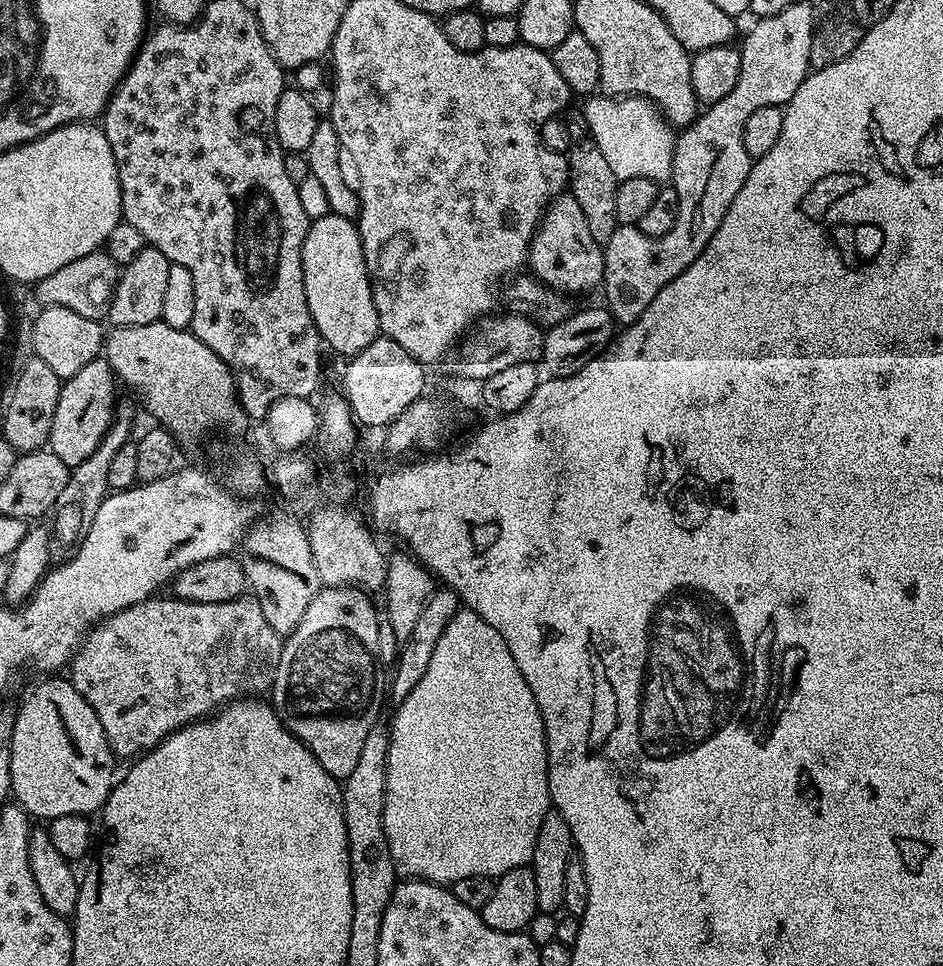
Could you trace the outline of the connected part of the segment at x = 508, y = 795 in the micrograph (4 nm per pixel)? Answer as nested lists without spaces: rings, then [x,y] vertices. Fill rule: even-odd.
[[[467,610],[456,612],[454,618],[450,618],[450,626],[442,630],[438,646],[434,646],[434,654],[430,658],[430,666],[426,666],[426,674],[422,674],[422,682],[418,682],[418,686],[410,690],[410,694],[395,711],[396,717],[390,720],[384,829],[386,838],[390,842],[390,854],[394,858],[397,873],[404,878],[428,880],[432,884],[450,886],[458,882],[458,878],[475,876],[499,878],[510,870],[531,865],[538,830],[550,811],[548,743],[538,702],[534,702],[534,694],[530,694],[530,686],[526,686],[526,678],[522,678],[522,670],[518,670],[518,665],[514,663],[514,654],[510,654],[510,646],[506,646],[502,634],[498,634],[498,630],[494,630],[494,626],[490,626],[490,622],[482,619],[477,612]]]

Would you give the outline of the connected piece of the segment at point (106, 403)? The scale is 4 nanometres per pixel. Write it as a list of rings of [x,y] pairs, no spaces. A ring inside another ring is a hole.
[[[103,358],[82,366],[78,374],[61,383],[58,410],[54,410],[54,426],[50,426],[47,447],[58,454],[58,458],[62,458],[70,470],[94,454],[98,442],[102,442],[106,430],[111,426],[118,412],[116,388],[118,389],[118,381],[112,367]]]

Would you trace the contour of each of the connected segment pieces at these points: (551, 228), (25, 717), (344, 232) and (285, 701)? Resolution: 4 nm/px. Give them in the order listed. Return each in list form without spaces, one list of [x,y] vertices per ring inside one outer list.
[[[561,194],[548,205],[540,220],[540,227],[532,235],[526,264],[531,275],[559,292],[577,294],[601,287],[604,279],[604,249],[594,242],[594,237],[586,227],[586,218],[571,194]]]
[[[44,678],[40,685],[25,698],[20,704],[20,709],[15,709],[14,730],[12,731],[12,753],[10,754],[10,778],[12,779],[11,795],[14,797],[15,803],[19,804],[29,817],[38,819],[40,822],[47,822],[54,818],[62,818],[62,814],[78,814],[79,816],[88,816],[92,812],[99,813],[103,809],[104,804],[108,801],[108,795],[112,792],[114,783],[114,775],[112,776],[112,760],[114,761],[114,753],[112,747],[108,745],[108,739],[104,733],[102,722],[98,722],[98,714],[94,714],[94,710],[90,710],[90,702],[86,702],[86,698],[82,698],[82,694],[78,694],[78,690],[74,690],[71,679],[52,680],[56,678]]]
[[[329,214],[309,223],[308,233],[302,242],[302,282],[306,290],[306,306],[310,306],[310,318],[314,318],[320,339],[327,347],[329,344],[338,355],[344,356],[343,358],[357,356],[381,335],[378,310],[374,310],[372,277],[368,275],[364,261],[362,238],[356,220]]]
[[[321,587],[320,592],[310,602],[310,606],[306,606],[306,614],[302,614],[302,622],[298,622],[295,630],[283,641],[284,649],[280,655],[276,677],[270,689],[270,703],[276,710],[276,717],[308,747],[310,754],[314,754],[314,758],[318,758],[322,770],[326,770],[326,774],[330,774],[341,782],[354,771],[358,757],[362,755],[362,745],[366,742],[366,734],[370,734],[370,730],[378,723],[379,716],[376,715],[380,712],[380,704],[376,701],[376,671],[378,671],[376,643],[378,642],[378,626],[382,620],[381,617],[376,617],[376,608],[368,596],[371,595],[367,591],[358,588]]]

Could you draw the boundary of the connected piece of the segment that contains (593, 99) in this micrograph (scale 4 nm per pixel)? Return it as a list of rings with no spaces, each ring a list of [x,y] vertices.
[[[593,94],[583,104],[584,121],[588,123],[591,139],[596,141],[598,150],[602,150],[617,181],[626,178],[650,178],[653,182],[671,181],[676,136],[652,101],[645,96],[617,98]]]

